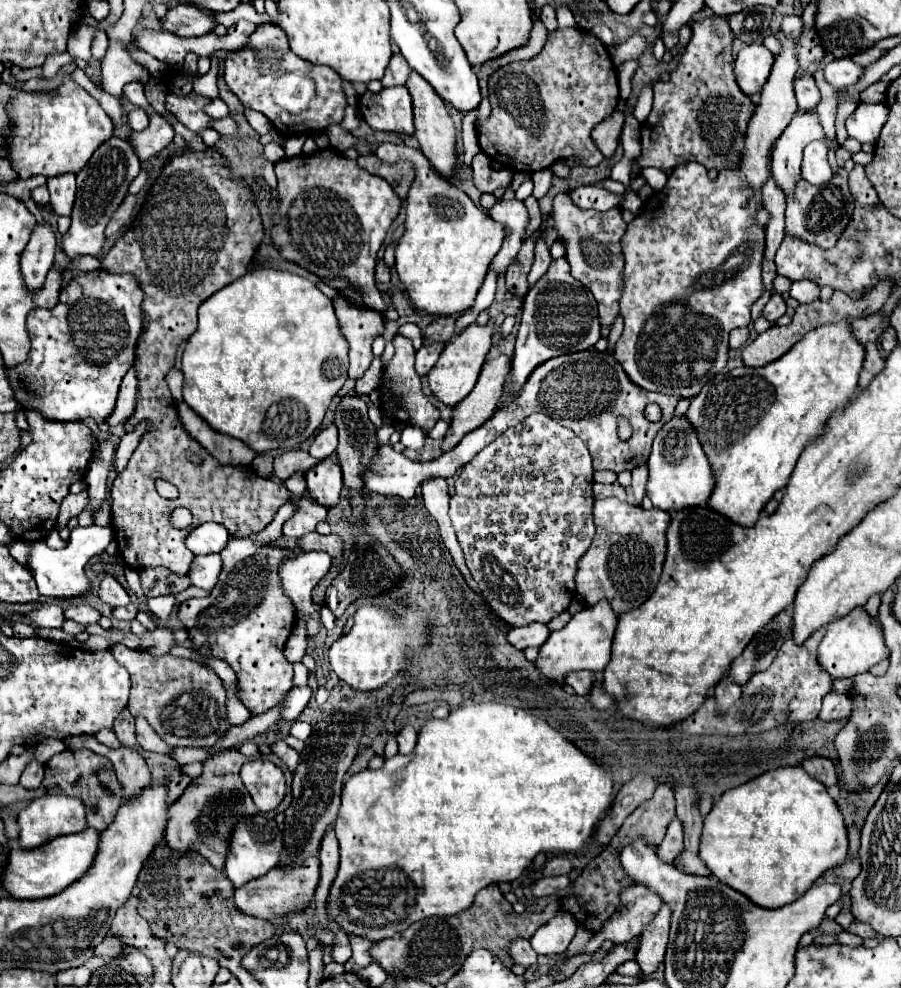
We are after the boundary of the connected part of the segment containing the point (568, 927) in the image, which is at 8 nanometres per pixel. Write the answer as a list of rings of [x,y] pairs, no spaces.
[[[558,910],[558,914],[542,924],[536,934],[530,938],[532,948],[538,954],[560,954],[566,952],[570,940],[574,938],[576,932],[576,918],[572,918],[572,914],[562,914],[562,910]]]

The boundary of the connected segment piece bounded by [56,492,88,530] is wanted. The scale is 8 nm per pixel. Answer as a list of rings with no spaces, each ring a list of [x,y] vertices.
[[[80,492],[80,494],[70,494],[64,502],[62,502],[62,508],[60,508],[60,514],[58,514],[58,530],[62,530],[64,526],[68,526],[68,522],[72,518],[76,518],[82,510],[84,510],[84,504],[88,500],[88,492]]]

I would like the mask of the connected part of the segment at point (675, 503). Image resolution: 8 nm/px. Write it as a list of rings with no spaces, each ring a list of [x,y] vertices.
[[[672,416],[656,434],[652,454],[648,458],[650,478],[646,492],[652,504],[666,512],[676,512],[688,506],[702,506],[714,490],[714,470],[704,454],[698,434],[686,416]]]

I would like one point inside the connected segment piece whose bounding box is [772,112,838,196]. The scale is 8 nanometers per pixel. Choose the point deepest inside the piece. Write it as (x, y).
(805, 126)

